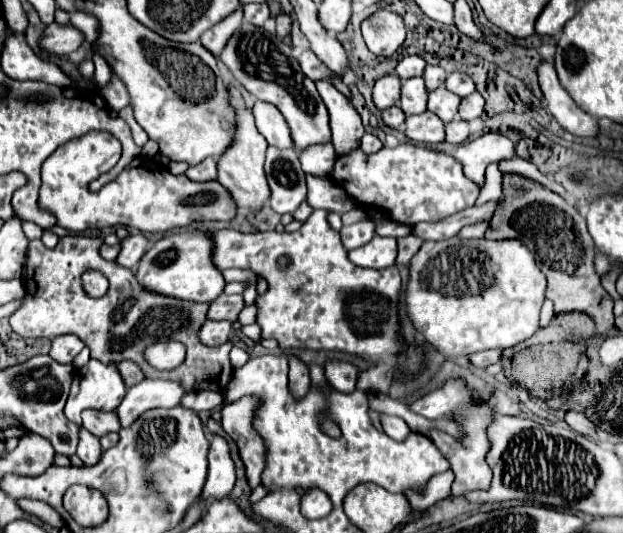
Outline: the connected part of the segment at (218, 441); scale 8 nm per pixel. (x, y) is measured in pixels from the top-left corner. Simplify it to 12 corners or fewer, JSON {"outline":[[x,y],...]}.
{"outline":[[213,435],[209,473],[199,499],[223,499],[235,485],[227,441]]}

